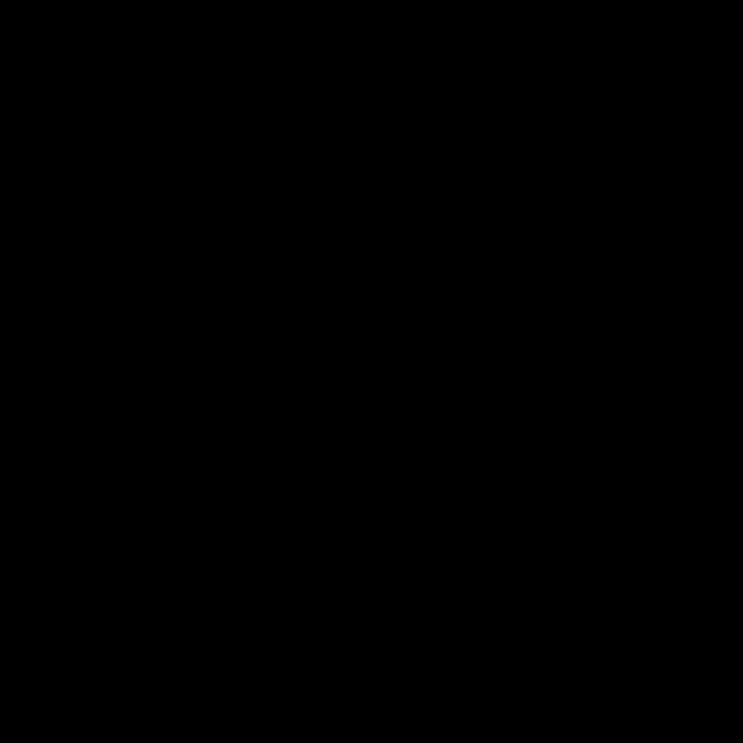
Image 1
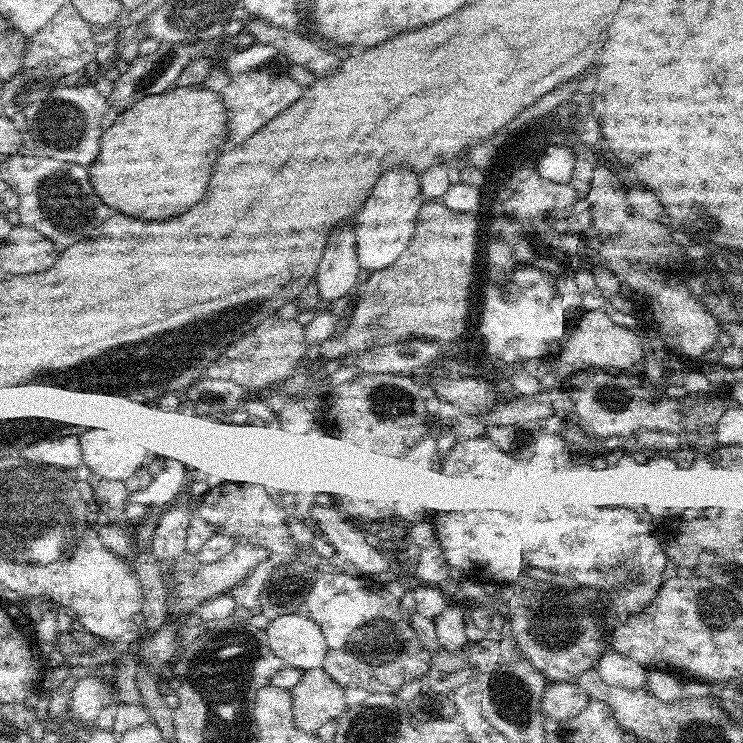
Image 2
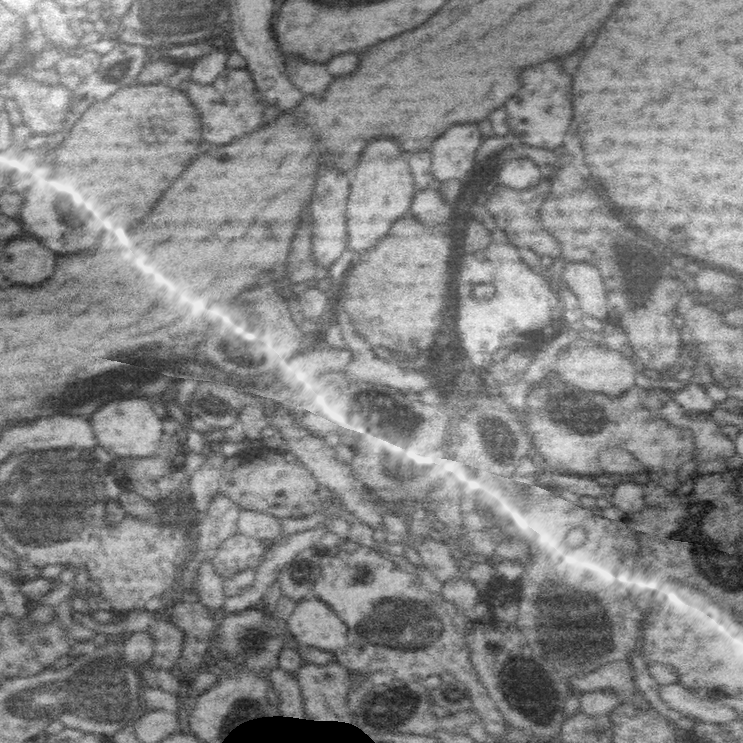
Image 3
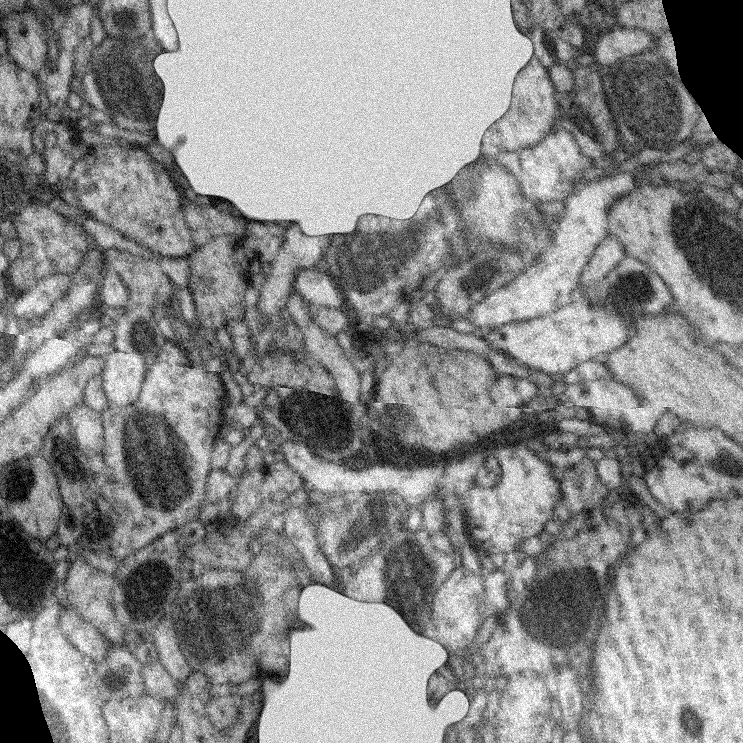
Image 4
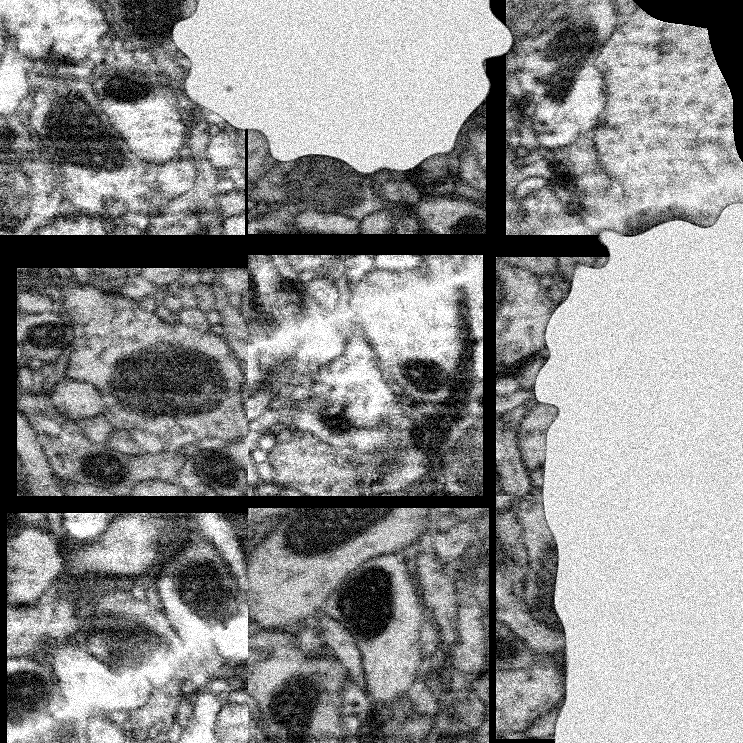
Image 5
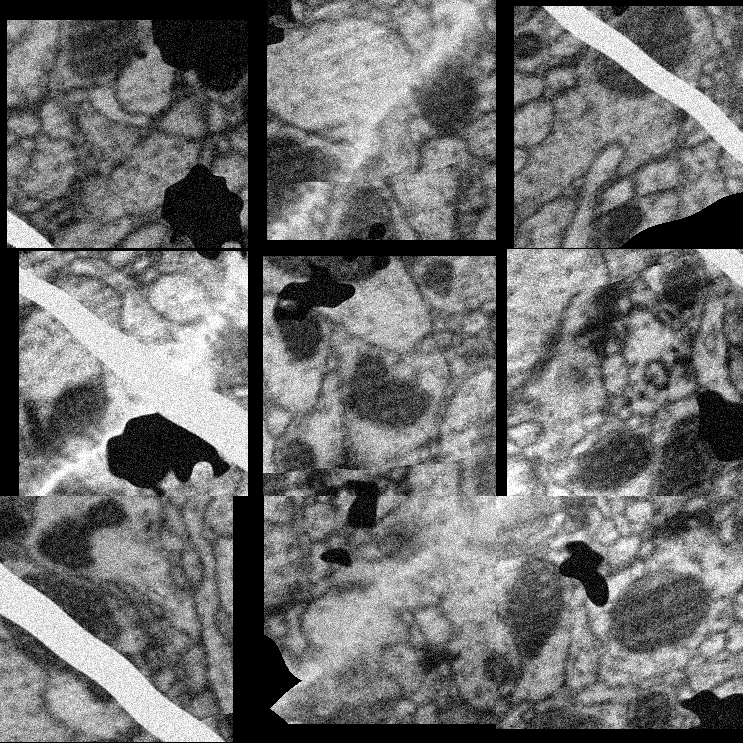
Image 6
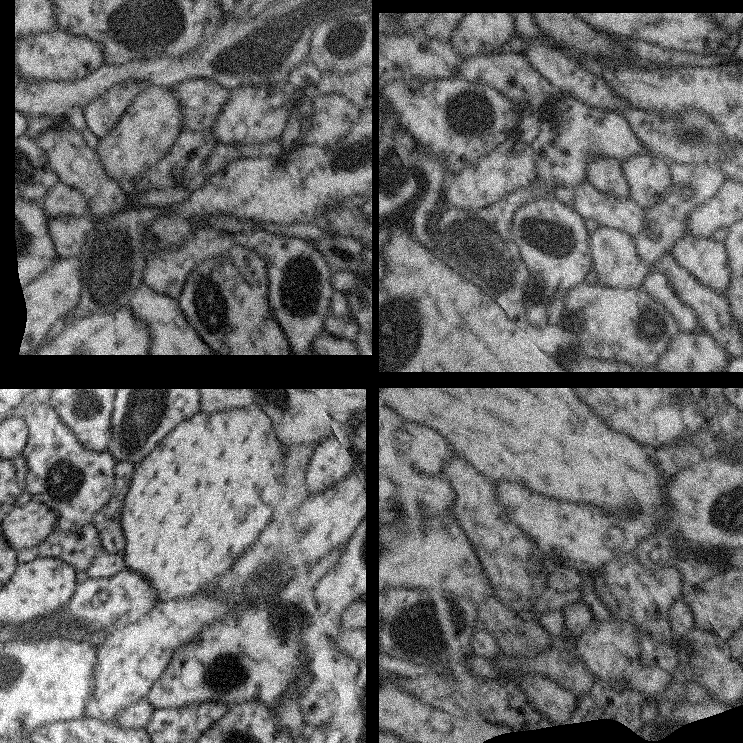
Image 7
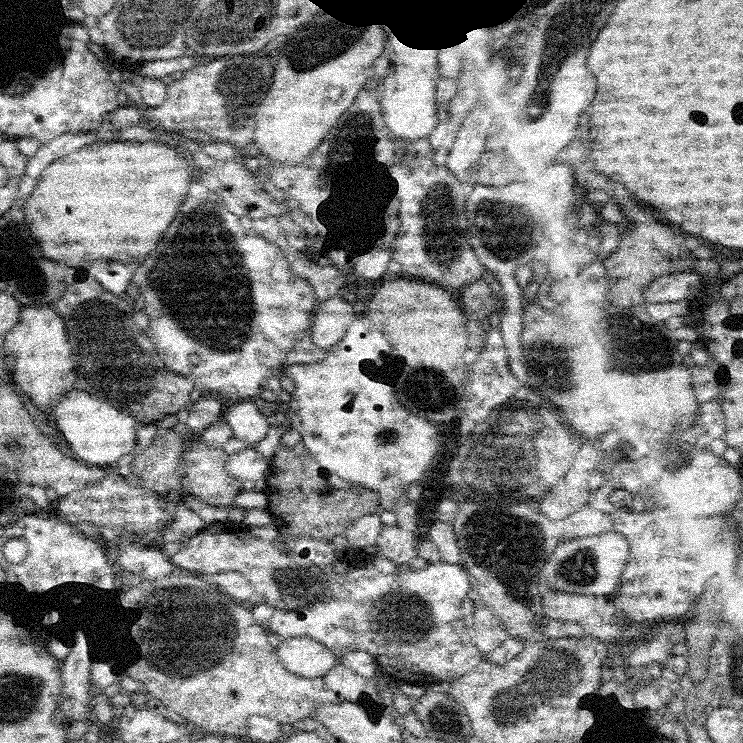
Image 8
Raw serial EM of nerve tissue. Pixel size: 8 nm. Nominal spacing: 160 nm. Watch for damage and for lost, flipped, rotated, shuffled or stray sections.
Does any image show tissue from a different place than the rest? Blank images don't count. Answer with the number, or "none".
7

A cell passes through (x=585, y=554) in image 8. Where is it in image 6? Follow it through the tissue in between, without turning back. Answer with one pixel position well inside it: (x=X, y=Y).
(x=434, y=627)

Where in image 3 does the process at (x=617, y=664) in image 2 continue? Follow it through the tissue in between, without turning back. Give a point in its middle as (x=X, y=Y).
(x=689, y=703)

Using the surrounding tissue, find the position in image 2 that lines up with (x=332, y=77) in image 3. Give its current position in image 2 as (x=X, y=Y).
(x=351, y=71)

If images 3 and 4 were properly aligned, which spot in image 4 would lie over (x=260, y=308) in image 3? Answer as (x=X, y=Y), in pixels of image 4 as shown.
(x=384, y=266)

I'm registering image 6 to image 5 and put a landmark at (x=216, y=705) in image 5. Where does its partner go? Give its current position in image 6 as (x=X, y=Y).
(x=59, y=141)

